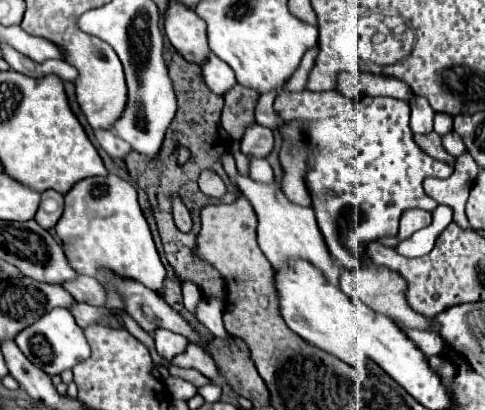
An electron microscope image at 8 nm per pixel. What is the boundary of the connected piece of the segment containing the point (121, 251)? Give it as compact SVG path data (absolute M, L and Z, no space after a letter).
M109 174L105 178L91 176L77 182L65 194L65 210L55 224L55 232L63 242L67 260L79 274L97 278L97 268L107 266L121 276L135 278L151 290L161 292L165 266L157 254L149 224L139 208L137 190L123 178Z

